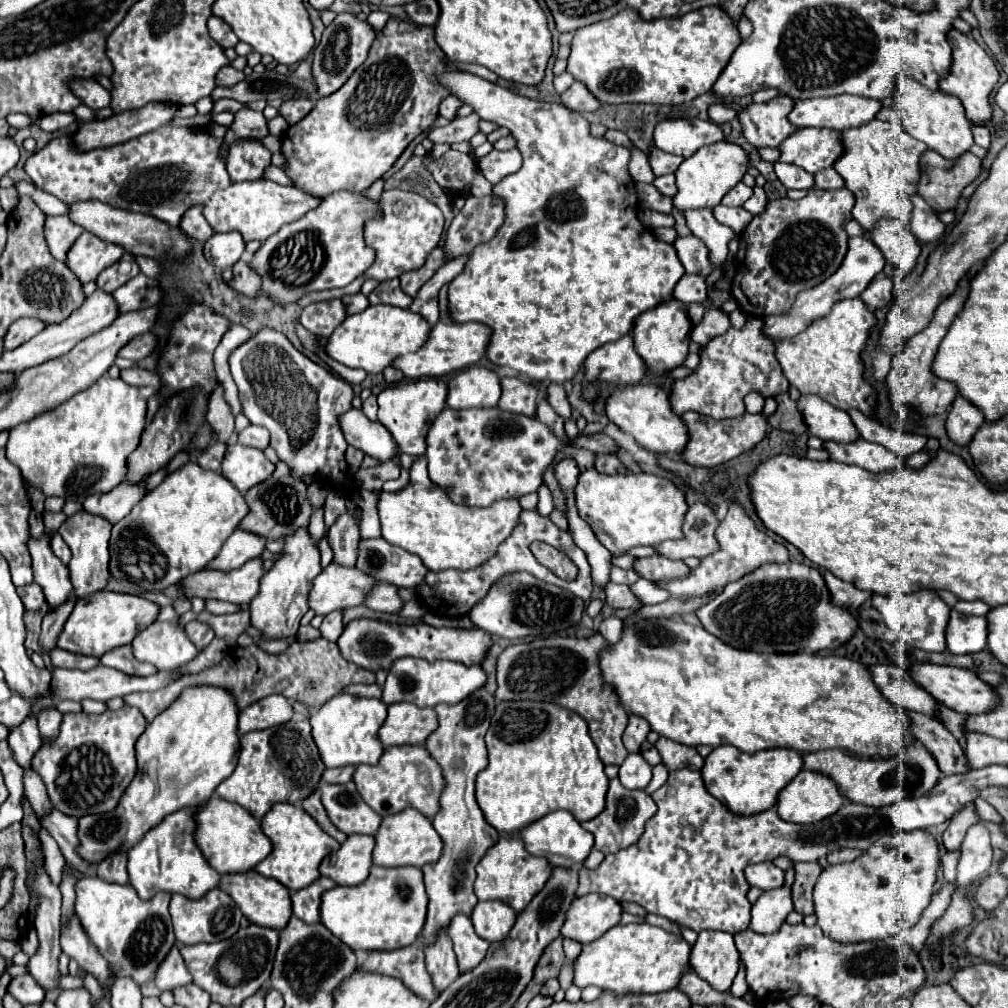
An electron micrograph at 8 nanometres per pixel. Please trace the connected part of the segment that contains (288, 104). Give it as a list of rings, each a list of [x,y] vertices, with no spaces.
[[[299,97],[299,99],[291,99],[291,101],[285,101],[279,109],[279,113],[287,119],[289,125],[295,125],[299,123],[303,117],[309,115],[309,111],[315,107],[315,101],[313,99],[305,99],[305,97]]]

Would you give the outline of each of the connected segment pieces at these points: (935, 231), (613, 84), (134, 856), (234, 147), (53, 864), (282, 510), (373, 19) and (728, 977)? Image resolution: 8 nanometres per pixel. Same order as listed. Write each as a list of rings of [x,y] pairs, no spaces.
[[[913,195],[913,217],[911,217],[911,233],[921,241],[921,243],[931,243],[937,241],[945,233],[945,225],[937,217],[937,213],[919,197]]]
[[[703,7],[683,17],[645,21],[635,9],[619,11],[607,21],[587,25],[575,31],[567,71],[583,81],[601,103],[651,103],[651,105],[681,105],[707,93],[721,71],[727,67],[733,51],[739,47],[741,35],[731,15],[721,7]]]
[[[183,809],[177,813],[171,813],[163,825],[157,825],[157,829],[149,831],[133,849],[127,853],[127,873],[129,883],[137,891],[141,899],[151,899],[157,893],[179,893],[189,899],[199,899],[219,883],[219,873],[211,869],[203,853],[197,849],[193,841],[193,811]]]
[[[253,137],[237,139],[229,147],[229,157],[227,157],[227,171],[231,173],[231,181],[259,181],[265,175],[265,169],[271,165],[271,151]]]
[[[41,824],[39,838],[42,843],[45,858],[45,870],[51,881],[59,886],[62,880],[62,869],[65,865],[65,859],[57,842],[49,835],[47,830],[44,829]]]
[[[269,477],[267,481],[261,481],[245,493],[245,501],[249,505],[249,513],[239,523],[239,529],[247,533],[255,533],[269,541],[285,539],[289,537],[289,533],[293,535],[299,527],[309,525],[309,517],[313,513],[307,501],[307,485],[295,479],[295,491],[293,491],[293,477],[281,477],[281,479]]]
[[[381,9],[371,11],[369,17],[367,17],[367,21],[369,21],[369,23],[373,25],[373,29],[377,29],[377,31],[387,23],[387,19],[389,19],[389,13],[385,13],[385,11],[381,11]]]
[[[701,931],[699,939],[695,943],[695,953],[691,953],[691,965],[695,969],[695,973],[705,979],[713,989],[717,991],[729,991],[731,983],[737,975],[737,961],[739,961],[739,953],[735,949],[733,943],[733,935],[725,933],[725,931]]]

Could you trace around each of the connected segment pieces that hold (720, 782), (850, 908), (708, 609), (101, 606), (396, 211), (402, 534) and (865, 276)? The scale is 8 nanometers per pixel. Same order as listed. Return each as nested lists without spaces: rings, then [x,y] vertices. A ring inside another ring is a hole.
[[[727,745],[727,747],[713,749],[709,753],[701,769],[701,775],[703,775],[705,789],[715,799],[725,803],[731,809],[731,813],[749,817],[775,807],[779,791],[801,771],[801,765],[803,759],[793,749],[769,749],[763,753],[749,755],[739,749],[731,749]]]
[[[913,829],[881,837],[857,859],[829,865],[815,883],[817,925],[835,941],[871,941],[895,937],[913,927],[923,909],[931,903],[937,881],[941,845],[923,831]]]
[[[765,563],[755,571],[743,575],[741,579],[729,583],[721,593],[717,593],[707,605],[697,613],[705,631],[725,641],[735,649],[747,649],[757,653],[817,653],[823,649],[837,649],[851,639],[853,631],[859,627],[857,617],[843,609],[835,607],[829,601],[829,591],[821,573],[803,563]]]
[[[113,591],[93,593],[91,597],[79,599],[75,603],[75,609],[71,611],[69,619],[63,625],[63,631],[57,637],[57,647],[69,653],[101,657],[103,653],[115,647],[129,645],[147,625],[155,621],[157,611],[159,607],[155,603],[135,597],[135,595],[123,595],[123,593],[113,593]]]
[[[401,189],[383,191],[381,205],[383,205],[383,219],[381,221],[367,221],[367,225],[365,225],[365,241],[377,253],[375,263],[371,265],[371,269],[357,283],[353,281],[347,287],[311,292],[304,295],[297,301],[298,306],[304,308],[311,303],[333,298],[341,299],[347,293],[357,293],[361,289],[363,281],[369,279],[369,277],[373,277],[377,281],[387,281],[387,279],[401,277],[401,273],[415,271],[415,269],[423,267],[427,255],[439,245],[439,241],[443,237],[443,231],[445,231],[443,215],[441,215],[439,207],[435,203],[427,201],[425,197],[419,197],[417,193],[407,193],[407,191],[401,191]]]
[[[425,455],[415,459],[411,467],[409,485],[395,493],[383,491],[377,509],[381,517],[383,539],[419,555],[427,569],[471,569],[489,561],[497,553],[499,545],[511,535],[523,511],[517,499],[495,501],[495,505],[483,509],[453,503],[447,497],[447,489],[441,489],[441,485],[435,485],[429,479]]]
[[[851,237],[849,239],[849,251],[847,251],[841,267],[837,269],[837,273],[833,273],[827,281],[819,283],[815,289],[807,289],[807,291],[799,293],[797,299],[795,299],[795,303],[793,303],[793,307],[787,313],[763,317],[763,335],[769,337],[773,343],[783,341],[787,337],[795,337],[797,333],[801,333],[803,329],[807,329],[813,321],[829,315],[831,313],[831,307],[837,301],[859,297],[861,291],[871,283],[871,279],[877,273],[881,273],[883,265],[885,265],[883,253],[867,237]]]

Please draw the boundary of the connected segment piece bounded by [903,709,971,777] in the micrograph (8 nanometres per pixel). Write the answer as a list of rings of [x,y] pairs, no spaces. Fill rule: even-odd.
[[[907,709],[903,713],[907,713],[907,717],[911,717],[915,737],[919,737],[919,741],[933,755],[943,777],[971,771],[965,751],[959,747],[957,739],[947,731],[947,727],[939,719],[933,719],[933,717],[921,715],[921,713],[911,713]]]

